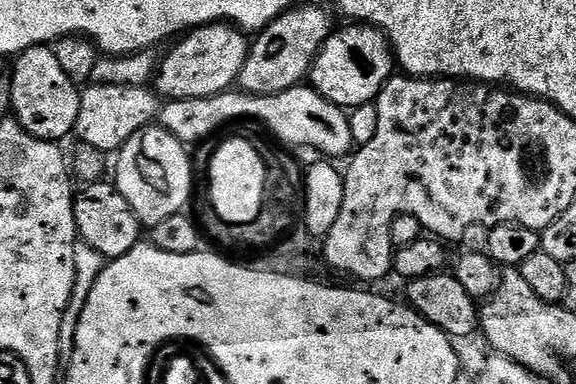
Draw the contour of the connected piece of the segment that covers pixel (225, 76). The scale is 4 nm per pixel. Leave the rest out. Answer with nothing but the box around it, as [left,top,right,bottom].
[153,23,249,100]

